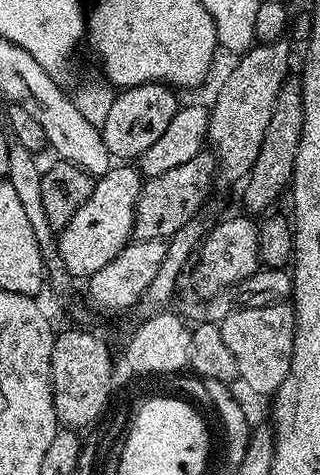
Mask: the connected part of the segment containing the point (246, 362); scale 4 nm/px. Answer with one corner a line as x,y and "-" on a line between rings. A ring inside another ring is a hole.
277,303
266,307
237,307
219,322
222,339
234,355
237,378
252,393
275,394
276,388
286,379
294,351
296,314
288,303

